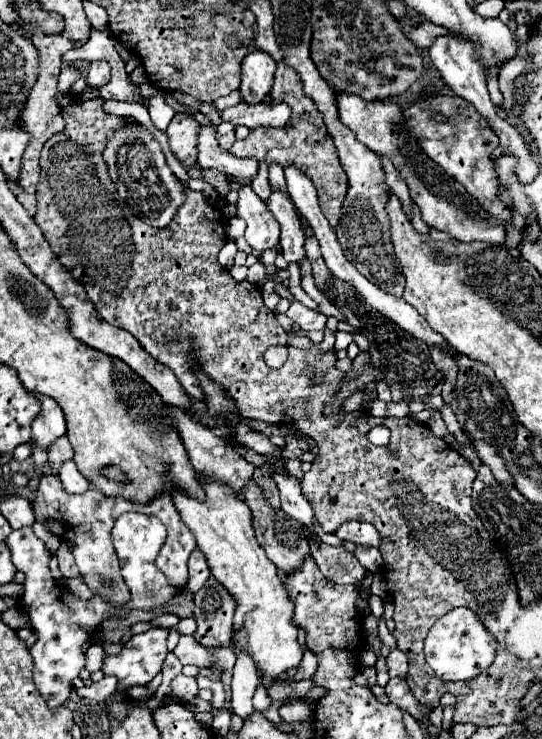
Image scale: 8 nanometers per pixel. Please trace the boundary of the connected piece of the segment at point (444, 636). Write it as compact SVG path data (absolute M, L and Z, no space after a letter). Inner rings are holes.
M458 607L434 623L424 641L424 655L442 681L466 681L490 667L496 647L496 639L484 629L478 615L466 607Z

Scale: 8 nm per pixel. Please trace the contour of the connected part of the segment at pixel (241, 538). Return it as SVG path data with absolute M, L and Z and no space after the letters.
M198 475L198 479L206 493L202 501L188 497L178 489L172 489L172 501L182 521L194 533L198 547L206 555L212 577L234 597L234 645L240 645L248 651L254 663L264 671L260 683L268 687L278 679L278 675L298 667L302 661L302 647L296 641L298 629L292 623L294 603L278 577L278 569L266 557L254 537L248 505L238 499L230 487L222 487L222 483L214 483L214 479L202 479L202 475Z

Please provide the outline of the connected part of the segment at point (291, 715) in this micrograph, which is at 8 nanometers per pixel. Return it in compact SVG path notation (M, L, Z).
M300 699L301 701L294 701L293 704L287 704L282 706L281 718L287 723L295 721L307 721L313 717L313 710L310 705Z

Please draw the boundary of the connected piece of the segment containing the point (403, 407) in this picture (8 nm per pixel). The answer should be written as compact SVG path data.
M390 401L386 407L386 417L406 417L408 415L408 403L394 403Z

